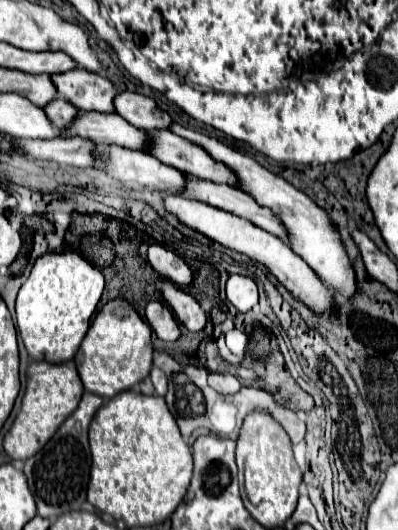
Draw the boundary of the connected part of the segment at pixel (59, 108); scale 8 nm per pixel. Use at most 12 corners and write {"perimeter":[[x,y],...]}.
{"perimeter":[[51,99],[43,107],[47,119],[57,129],[65,129],[75,119],[71,103]]}

